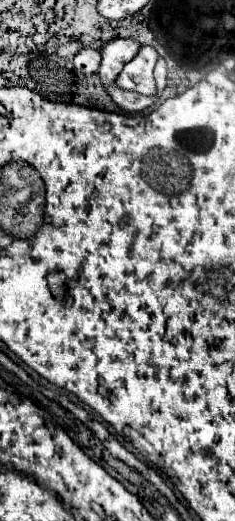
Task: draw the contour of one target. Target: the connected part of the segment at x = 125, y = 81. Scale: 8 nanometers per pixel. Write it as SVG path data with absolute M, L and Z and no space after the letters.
M140 46L140 52L118 74L118 88L140 94L154 94L156 84L152 70L158 62L158 52L152 46Z

